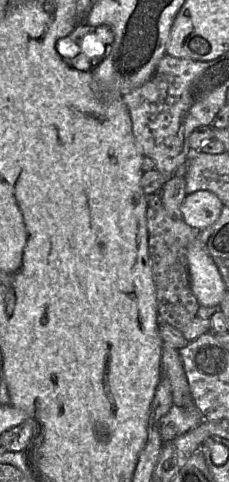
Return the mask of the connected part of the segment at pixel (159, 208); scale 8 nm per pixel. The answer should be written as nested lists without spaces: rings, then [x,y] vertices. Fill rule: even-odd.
[[[160,192],[147,197],[148,253],[156,288],[158,315],[161,321],[181,332],[197,316],[199,309],[191,289],[187,262],[187,247],[198,237],[199,231],[187,225],[183,219],[171,218],[165,211]]]

